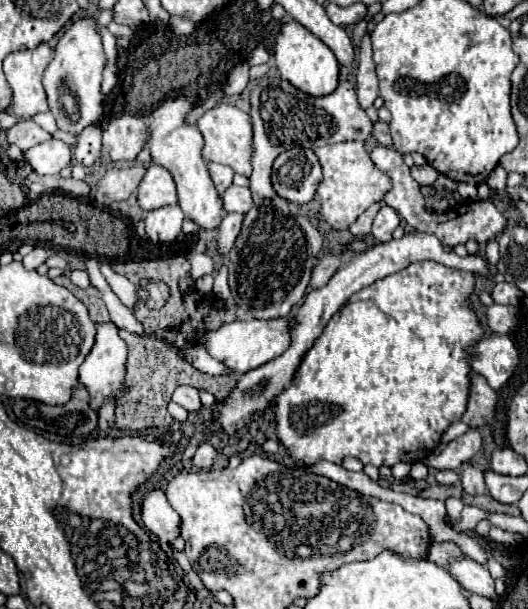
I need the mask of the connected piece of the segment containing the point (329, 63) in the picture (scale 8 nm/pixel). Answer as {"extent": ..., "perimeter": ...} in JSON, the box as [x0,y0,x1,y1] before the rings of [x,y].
{"extent":[274,20,340,96],"perimeter":[[[288,20],[282,26],[280,36],[276,38],[274,58],[276,58],[276,68],[280,70],[280,78],[288,80],[294,88],[302,90],[308,96],[328,96],[338,86],[340,68],[334,52],[320,38],[316,38],[310,30],[306,30],[302,24],[294,20]]]}

